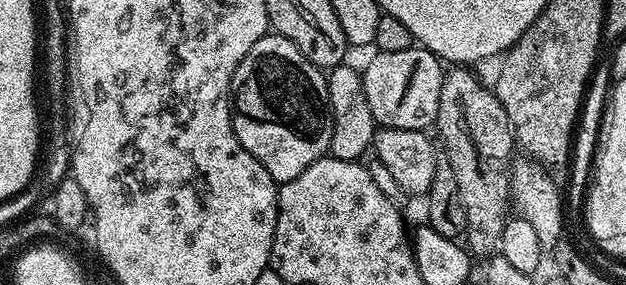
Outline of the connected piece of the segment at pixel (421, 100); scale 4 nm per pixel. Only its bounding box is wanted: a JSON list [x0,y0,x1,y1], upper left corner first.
[362,46,445,131]

